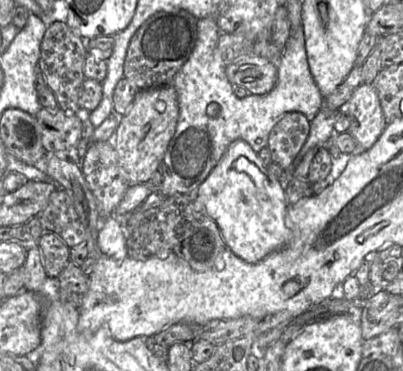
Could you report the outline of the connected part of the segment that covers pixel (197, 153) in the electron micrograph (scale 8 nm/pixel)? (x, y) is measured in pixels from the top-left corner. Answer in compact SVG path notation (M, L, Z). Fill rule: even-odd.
M215 17L198 20L197 39L193 51L172 82L178 97L179 117L175 133L159 165L159 171L162 173L162 183L160 186L154 186L152 183L129 186L114 210L116 217L123 217L127 213L136 210L153 190L160 191L166 197L175 194L195 193L233 141L244 140L258 153L268 145L269 133L282 115L296 111L304 114L308 121L311 122L323 106L324 98L309 69L302 23L301 27L296 28L290 35L284 51L276 63L277 81L273 89L264 95L249 94L247 97L240 99L234 94L232 84L226 75L227 66L223 62L218 48L220 33L218 21Z

